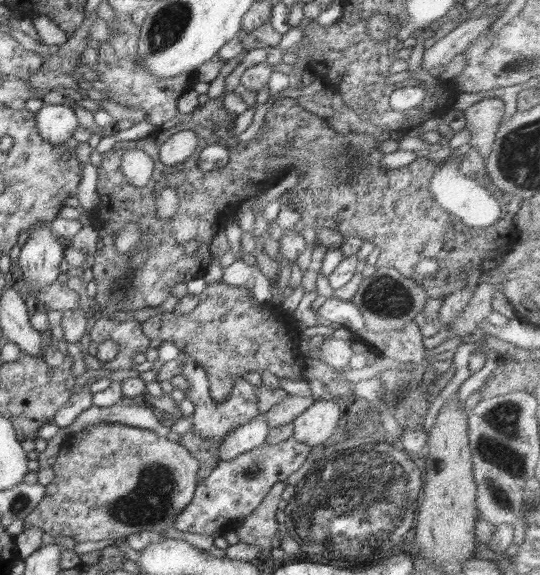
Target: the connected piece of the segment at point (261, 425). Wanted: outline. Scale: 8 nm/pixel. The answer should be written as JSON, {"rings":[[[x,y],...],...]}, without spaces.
{"rings":[[[260,413],[252,421],[248,421],[248,423],[230,431],[220,443],[218,462],[236,458],[238,454],[262,445],[266,436],[268,436],[269,430],[270,425],[266,421],[266,415]]]}

